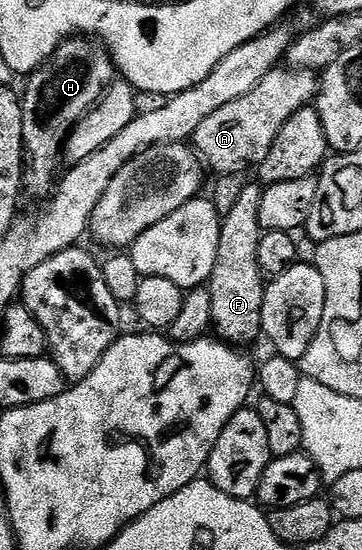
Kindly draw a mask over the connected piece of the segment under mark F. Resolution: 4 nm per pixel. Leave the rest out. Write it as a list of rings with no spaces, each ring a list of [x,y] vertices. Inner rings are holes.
[[[246,184],[235,207],[221,219],[219,255],[215,255],[215,271],[207,282],[211,295],[212,332],[226,345],[234,347],[249,347],[245,345],[262,336],[263,295],[267,284],[259,267],[259,239],[263,232],[259,223],[262,192],[260,184]]]

